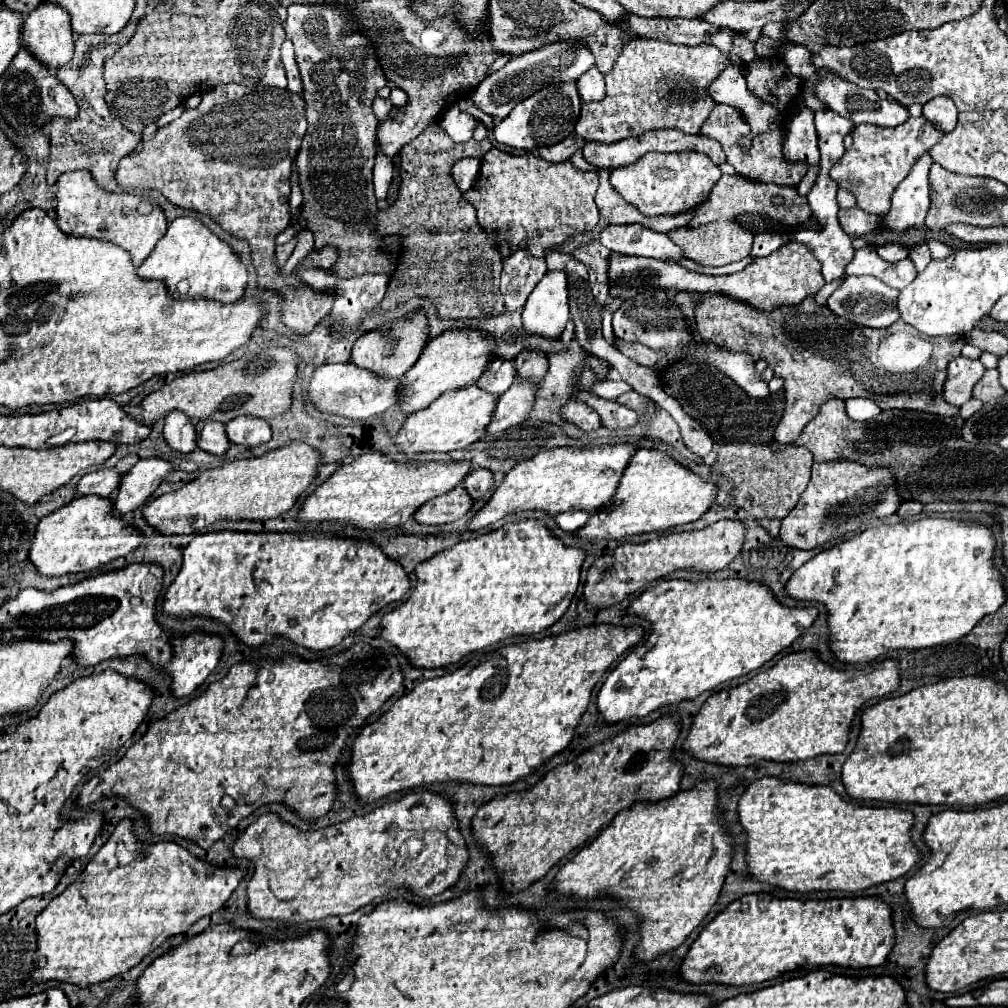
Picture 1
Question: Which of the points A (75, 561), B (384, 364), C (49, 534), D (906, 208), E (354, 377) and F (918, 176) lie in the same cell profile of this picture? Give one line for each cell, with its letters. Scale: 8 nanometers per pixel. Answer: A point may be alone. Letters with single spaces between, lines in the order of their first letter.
A C
B
D F
E

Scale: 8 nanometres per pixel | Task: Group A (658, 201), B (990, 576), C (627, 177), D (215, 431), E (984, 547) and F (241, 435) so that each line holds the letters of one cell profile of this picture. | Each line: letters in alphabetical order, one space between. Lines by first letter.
A C
B E
D
F

